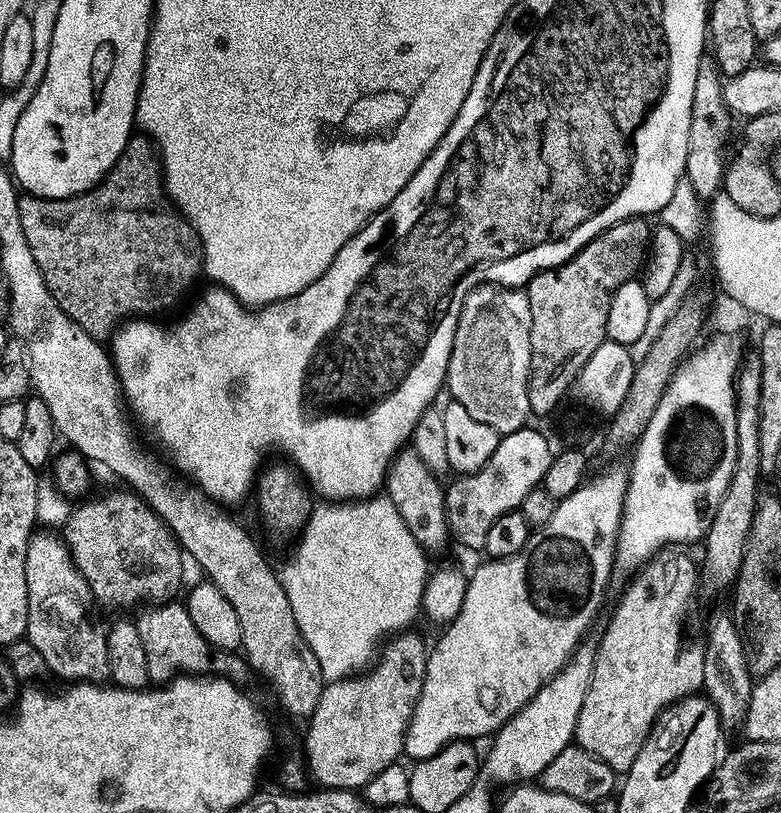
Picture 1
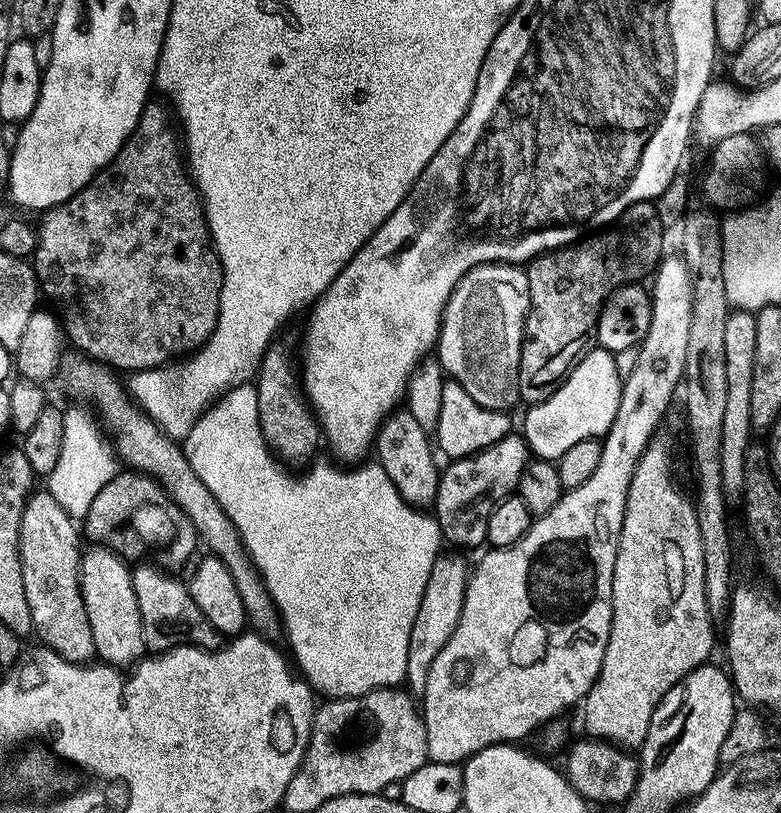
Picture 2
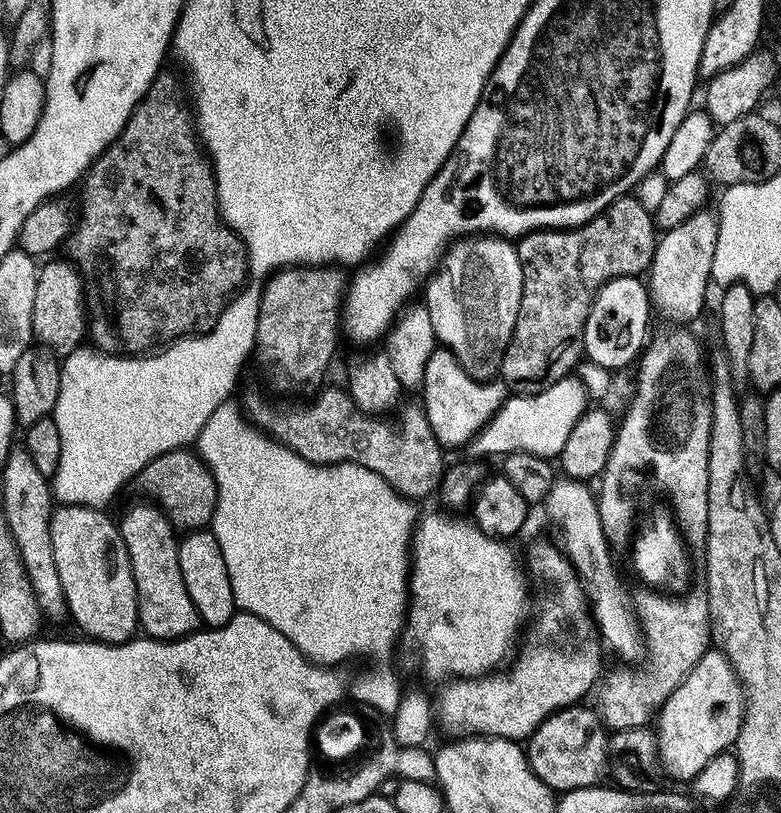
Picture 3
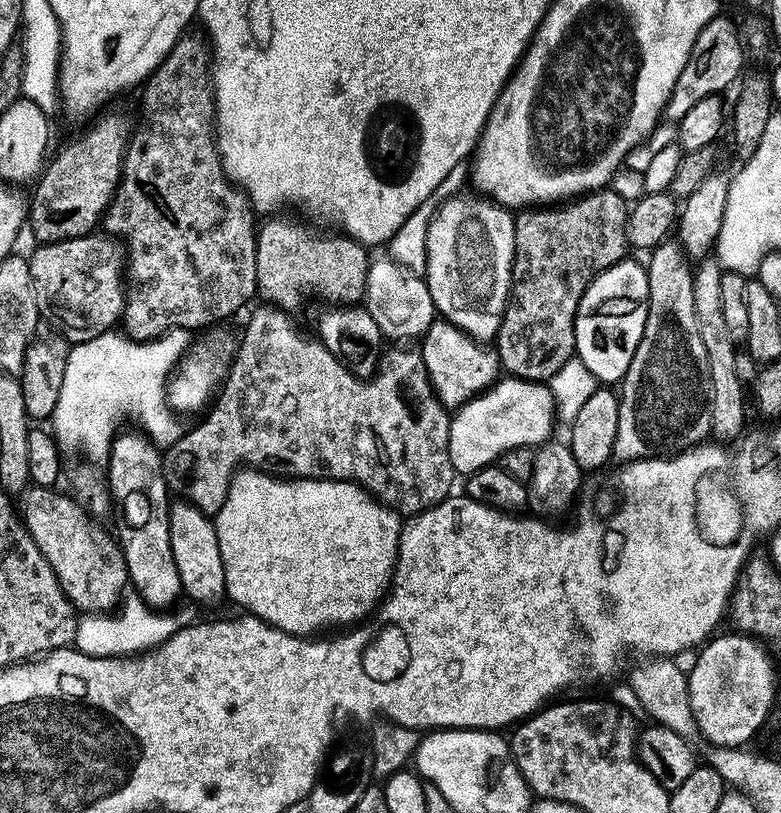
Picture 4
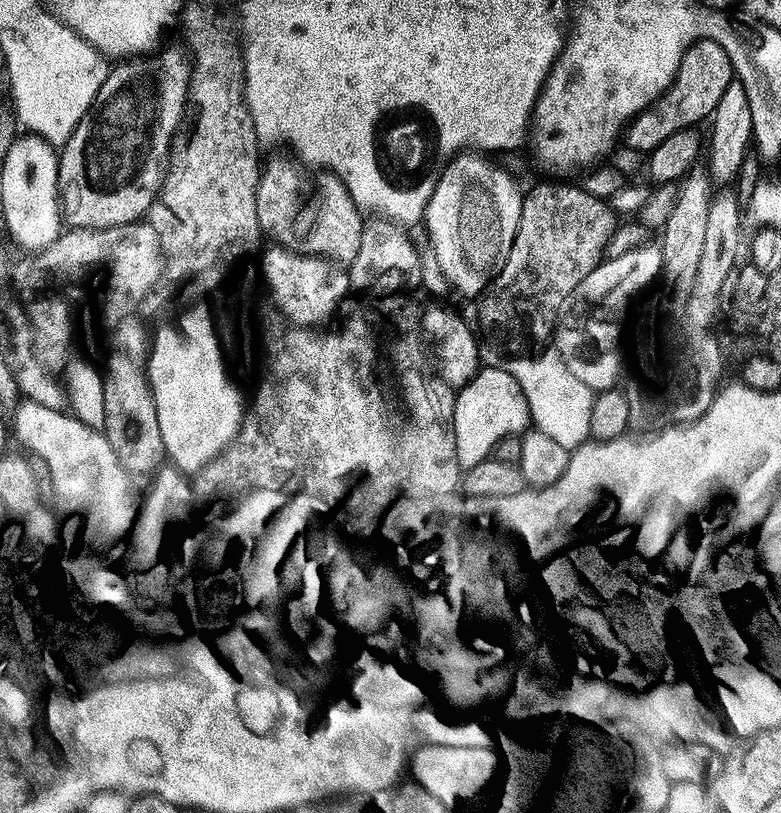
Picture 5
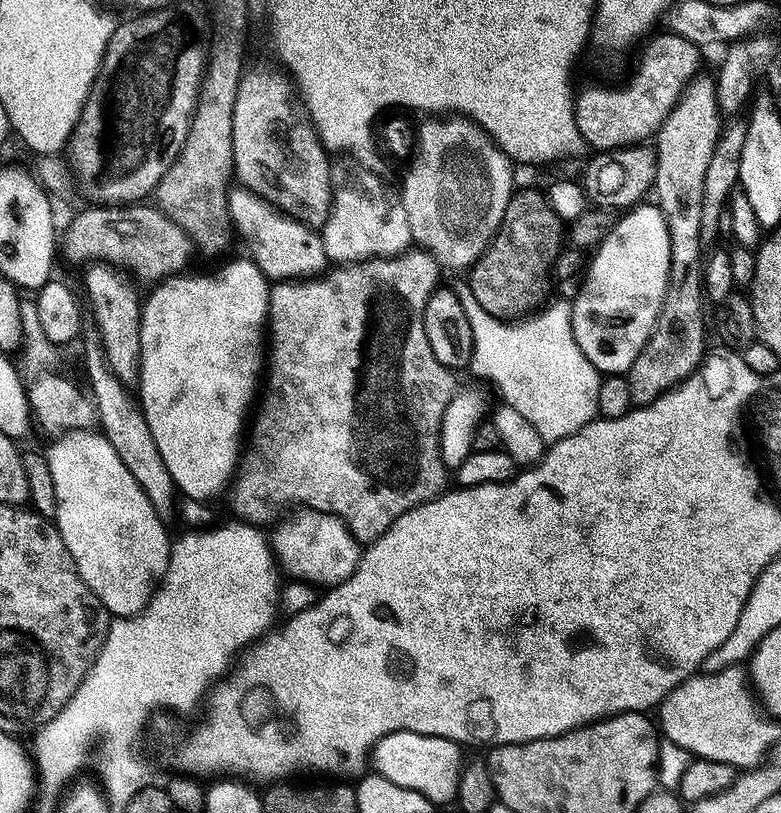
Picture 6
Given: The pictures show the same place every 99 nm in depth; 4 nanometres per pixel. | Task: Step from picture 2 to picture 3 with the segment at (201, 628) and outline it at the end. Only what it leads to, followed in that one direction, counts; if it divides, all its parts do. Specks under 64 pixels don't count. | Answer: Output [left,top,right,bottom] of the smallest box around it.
[118,503,202,640]

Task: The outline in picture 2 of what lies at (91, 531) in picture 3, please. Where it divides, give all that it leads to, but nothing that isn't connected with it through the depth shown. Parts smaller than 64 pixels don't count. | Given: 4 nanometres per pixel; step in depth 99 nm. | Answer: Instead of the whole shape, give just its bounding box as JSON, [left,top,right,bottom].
[80,546,146,670]

